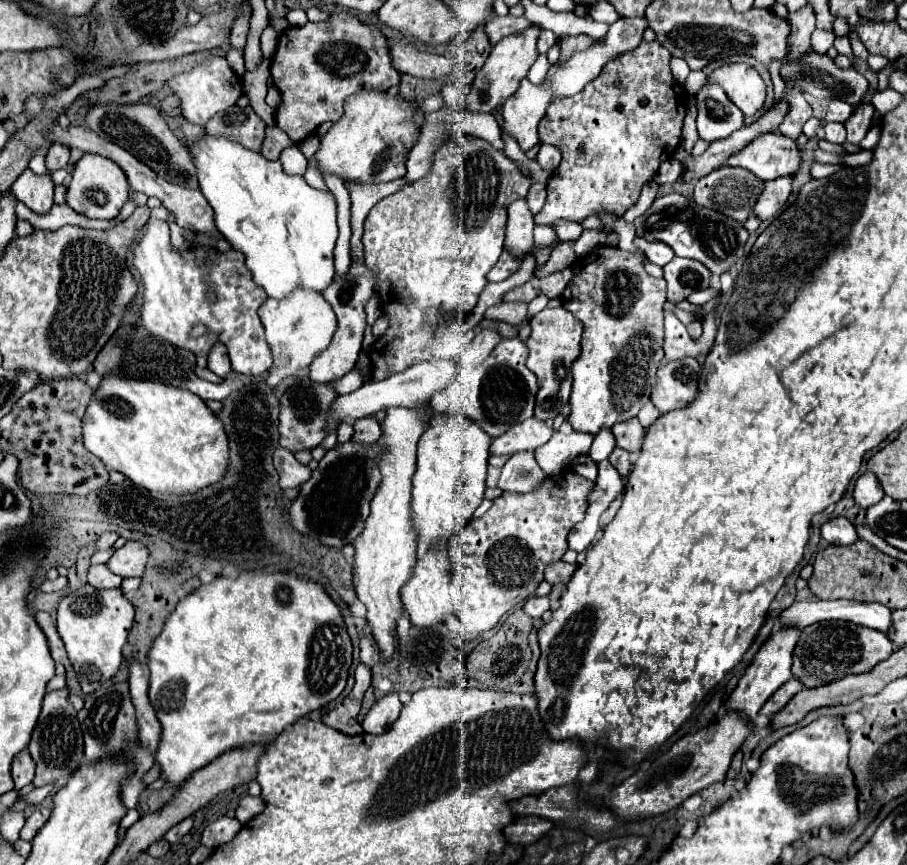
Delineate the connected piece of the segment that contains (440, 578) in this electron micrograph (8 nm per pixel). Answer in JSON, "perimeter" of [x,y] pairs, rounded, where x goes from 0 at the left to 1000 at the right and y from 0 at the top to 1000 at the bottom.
{"perimeter":[[[490,631],[474,634],[465,645],[461,645],[454,671],[443,680],[445,705],[448,705],[454,724],[461,724],[461,726],[481,724],[494,710],[501,708],[498,694],[496,694],[496,687],[494,687],[494,675],[496,675],[496,643],[494,643],[494,636]]]}

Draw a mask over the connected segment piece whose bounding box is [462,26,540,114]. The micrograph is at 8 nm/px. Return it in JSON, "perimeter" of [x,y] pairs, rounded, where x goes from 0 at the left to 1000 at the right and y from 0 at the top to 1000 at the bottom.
{"perimeter":[[[587,30],[582,35],[578,35],[576,39],[564,39],[553,44],[540,60],[540,65],[536,67],[534,76],[525,83],[525,90],[520,95],[520,104],[509,109],[509,120],[516,129],[536,129],[536,132],[545,132],[549,129],[556,118],[560,116],[560,111],[564,111],[569,106],[569,102],[573,99],[573,95],[580,90],[582,79],[589,74],[593,58],[591,58],[591,46],[593,46],[595,32]]]}

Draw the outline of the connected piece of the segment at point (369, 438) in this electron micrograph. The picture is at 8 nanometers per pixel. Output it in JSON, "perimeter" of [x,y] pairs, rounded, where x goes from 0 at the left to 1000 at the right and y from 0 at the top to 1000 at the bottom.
{"perimeter":[[[404,481],[404,483],[397,483],[393,486],[390,490],[390,504],[388,504],[388,511],[401,511],[401,513],[412,513],[417,506],[419,506],[419,490],[410,483],[410,481]]]}

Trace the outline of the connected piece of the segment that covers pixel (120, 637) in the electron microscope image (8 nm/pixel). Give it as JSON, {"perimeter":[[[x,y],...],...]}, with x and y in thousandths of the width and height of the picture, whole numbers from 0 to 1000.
{"perimeter":[[[93,675],[88,682],[68,691],[62,724],[93,802],[104,800],[112,788],[121,786],[130,777],[135,768],[135,747],[139,745],[146,719],[148,703],[132,680],[106,682],[99,675]]]}

